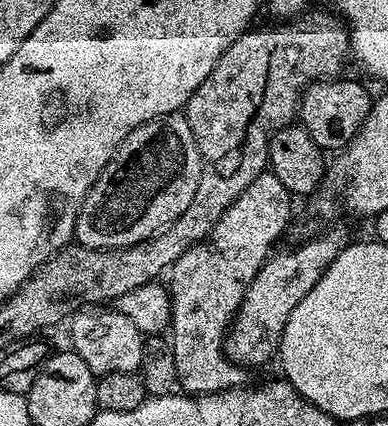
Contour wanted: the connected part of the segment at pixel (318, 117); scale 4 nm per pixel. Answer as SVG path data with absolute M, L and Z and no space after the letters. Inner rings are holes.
M346 78L320 79L317 83L311 83L302 93L301 126L305 127L318 147L330 153L337 153L350 144L370 112L372 95L369 95L356 80Z

